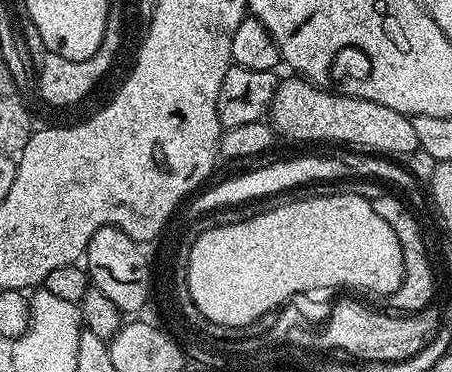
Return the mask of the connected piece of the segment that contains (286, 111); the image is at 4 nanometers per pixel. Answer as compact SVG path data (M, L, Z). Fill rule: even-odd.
M288 75L277 84L276 97L267 116L279 136L281 133L296 141L329 141L332 145L349 145L352 151L387 155L392 159L403 158L420 148L409 114L390 111L382 103L348 97L328 87L317 87L299 75Z

